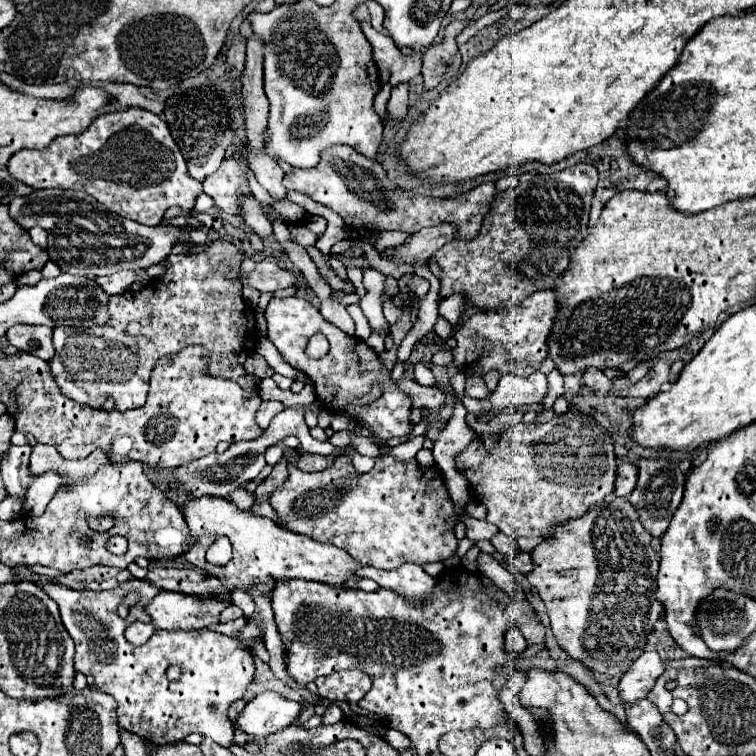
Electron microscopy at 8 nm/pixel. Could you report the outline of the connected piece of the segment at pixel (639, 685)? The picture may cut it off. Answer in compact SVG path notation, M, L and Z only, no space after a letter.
M643 652L641 658L623 674L619 682L619 694L625 704L633 704L647 696L655 680L665 672L665 662L657 652Z

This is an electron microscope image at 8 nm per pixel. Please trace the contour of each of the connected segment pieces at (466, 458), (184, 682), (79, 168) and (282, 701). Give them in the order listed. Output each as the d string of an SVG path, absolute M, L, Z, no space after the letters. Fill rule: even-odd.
M567 410L565 414L555 416L553 420L545 422L545 424L539 424L539 422L523 422L523 424L517 424L517 426L507 426L507 428L503 428L501 432L495 432L495 434L477 434L477 432L475 432L475 438L469 442L469 446L455 456L455 466L457 466L457 472L467 478L467 482L469 482L469 486L471 486L471 490L473 490L475 500L479 500L481 504L487 506L487 520L489 520L491 524L499 526L501 532L505 532L505 534L509 534L511 538L515 538L521 552L531 552L537 544L541 544L541 540L549 540L549 536L553 536L553 528L555 528L555 526L565 524L565 522L571 520L571 518L583 516L591 506L599 504L603 498L607 498L609 494L613 494L615 476L617 476L617 456L615 456L615 452L613 452L613 440L611 440L611 436L607 434L605 428L601 428L601 426L597 424L595 418L591 418L589 414L583 414L583 412L579 412L579 410Z
M41 576L39 586L59 604L61 620L75 642L75 670L91 674L95 678L95 686L117 700L121 728L155 746L179 742L191 732L201 732L219 746L229 746L233 742L233 728L227 718L227 710L231 702L243 698L247 686L255 678L253 656L239 640L211 630L155 630L147 644L131 646L125 640L123 630L127 624L137 620L151 622L145 614L145 604L159 592L157 586L141 580L129 580L113 590L91 592L53 584L47 576ZM129 592L137 592L139 600L123 620L117 616L117 606ZM171 664L183 668L181 678L175 682L167 680L165 674Z
M141 108L101 114L91 122L85 132L77 136L55 138L43 150L19 150L11 156L7 170L15 180L21 180L31 188L83 190L97 198L109 212L115 212L145 226L159 226L165 210L171 206L179 206L185 212L191 212L195 206L195 198L203 192L203 184L189 176L185 158L181 156L181 150L177 148L167 124L157 114Z
M261 692L257 694L237 718L237 726L251 736L269 736L291 726L299 714L303 712L303 704L283 698L277 692Z

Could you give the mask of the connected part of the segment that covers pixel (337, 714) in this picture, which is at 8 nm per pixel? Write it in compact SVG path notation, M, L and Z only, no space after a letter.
M333 702L329 708L327 708L327 712L323 714L323 724L333 724L333 722L337 722L337 720L343 719L343 710L341 710L341 706L339 706L339 702Z

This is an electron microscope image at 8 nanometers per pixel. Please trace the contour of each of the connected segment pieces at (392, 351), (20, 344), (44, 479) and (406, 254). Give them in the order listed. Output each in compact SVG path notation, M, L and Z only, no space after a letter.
M393 344L389 350L383 350L383 352L379 354L379 362L391 372L393 366L395 366L395 362L397 362L397 346Z
M17 324L17 326L11 326L5 336L11 346L19 348L21 352L35 354L41 360L49 360L55 354L55 348L51 342L51 330L47 326Z
M43 472L43 476L31 476L29 492L23 500L23 514L25 516L39 516L47 508L49 500L59 490L61 476L57 472Z
M449 222L427 226L423 230L419 230L417 234L411 234L411 238L403 246L397 248L395 256L403 258L409 264L415 258L429 260L443 244L447 244L449 240L455 238L455 232L457 232L457 226L449 224Z

